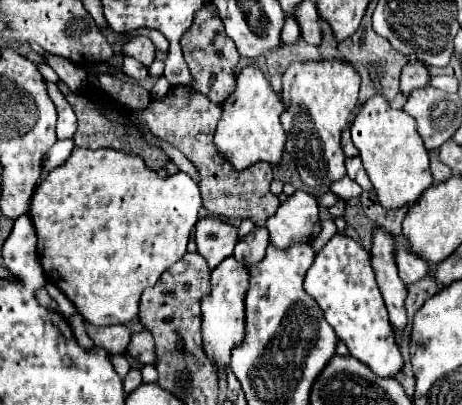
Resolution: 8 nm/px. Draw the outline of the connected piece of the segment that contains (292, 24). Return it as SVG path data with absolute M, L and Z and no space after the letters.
M287 16L285 20L285 28L281 30L281 40L283 42L295 42L299 36L299 28L297 28L297 20L293 16Z

